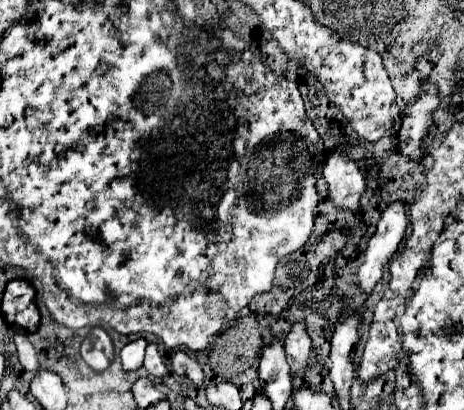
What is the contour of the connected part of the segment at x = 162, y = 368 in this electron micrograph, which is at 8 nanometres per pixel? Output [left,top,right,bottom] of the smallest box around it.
[145,344,169,378]

